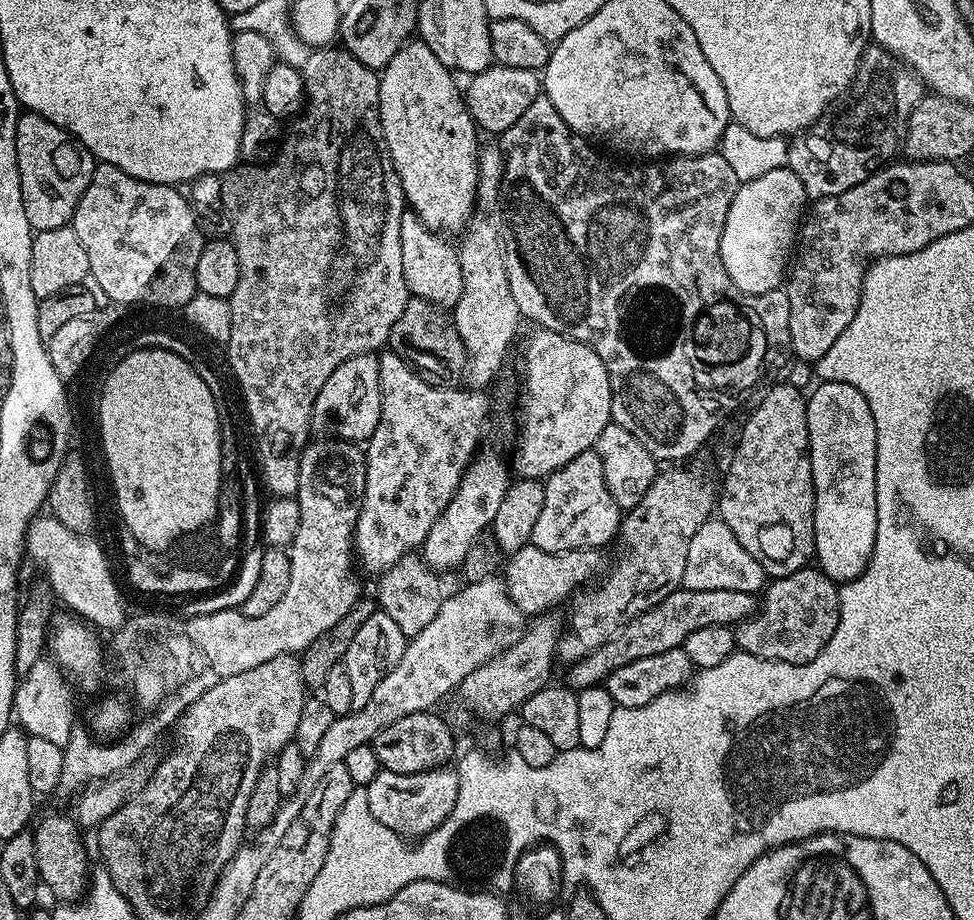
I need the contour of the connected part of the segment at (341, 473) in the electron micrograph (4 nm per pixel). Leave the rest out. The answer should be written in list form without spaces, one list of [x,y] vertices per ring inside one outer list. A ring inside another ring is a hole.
[[[313,439],[300,453],[298,490],[294,497],[298,502],[300,521],[298,534],[294,534],[294,542],[286,549],[290,562],[290,586],[286,586],[286,594],[278,598],[278,606],[259,618],[246,618],[243,611],[236,609],[235,612],[232,608],[212,610],[212,624],[208,624],[208,628],[216,628],[216,632],[224,632],[224,636],[216,636],[216,640],[196,636],[196,680],[200,680],[200,690],[204,689],[204,680],[212,680],[212,676],[224,680],[227,676],[242,674],[242,670],[254,670],[254,666],[262,666],[262,662],[270,662],[270,658],[304,652],[318,634],[326,634],[326,630],[344,618],[361,599],[360,584],[352,577],[352,564],[354,568],[356,519],[366,486],[365,453],[359,443],[331,439]]]

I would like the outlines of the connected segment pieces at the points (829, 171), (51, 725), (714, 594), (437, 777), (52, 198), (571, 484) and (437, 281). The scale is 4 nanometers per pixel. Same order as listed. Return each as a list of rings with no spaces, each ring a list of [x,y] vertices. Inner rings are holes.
[[[869,43],[846,99],[836,106],[841,108],[833,107],[819,116],[811,128],[788,140],[786,167],[802,178],[805,197],[815,202],[837,196],[885,167],[895,157],[892,155],[901,151],[910,114],[924,95],[925,85],[903,60],[879,44]]]
[[[42,658],[34,662],[34,666],[16,685],[16,693],[12,699],[15,723],[28,736],[47,738],[48,741],[54,742],[54,746],[64,749],[70,742],[70,730],[78,720],[75,710],[72,709],[71,691],[73,692],[73,689],[67,675],[61,672],[54,659]]]
[[[683,586],[674,594],[662,598],[658,606],[646,610],[638,618],[631,620],[614,639],[598,646],[586,658],[567,669],[567,687],[581,690],[603,685],[610,673],[626,662],[638,662],[638,658],[650,658],[654,654],[666,654],[666,650],[679,648],[702,626],[722,626],[723,628],[741,624],[750,618],[758,607],[758,600],[751,592],[742,590],[690,590]]]
[[[452,766],[414,774],[394,774],[381,770],[366,787],[368,809],[370,814],[374,814],[376,823],[383,828],[394,830],[405,838],[419,838],[433,832],[452,813],[454,802],[458,802],[459,789],[460,773]]]
[[[25,111],[16,117],[16,165],[20,175],[22,206],[33,233],[66,228],[97,166],[91,152],[80,147],[66,130],[54,126],[37,112]]]
[[[595,450],[578,454],[578,458],[570,458],[566,466],[554,470],[543,481],[546,499],[542,501],[542,514],[538,514],[538,523],[534,525],[534,534],[530,543],[538,546],[538,550],[547,552],[565,552],[579,548],[603,549],[603,544],[608,544],[617,539],[622,510],[618,502],[610,494],[606,486],[606,474],[602,474],[602,458],[598,458]]]
[[[405,210],[401,220],[402,275],[409,293],[415,299],[439,304],[445,310],[455,308],[462,298],[462,266],[460,252],[447,244],[441,233],[426,227],[416,213]]]

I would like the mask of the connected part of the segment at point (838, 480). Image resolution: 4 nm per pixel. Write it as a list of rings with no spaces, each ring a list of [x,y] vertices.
[[[825,380],[817,383],[812,396],[807,397],[808,409],[806,410],[806,422],[808,423],[808,453],[810,454],[810,466],[812,467],[812,489],[814,490],[814,553],[815,563],[821,572],[827,574],[830,579],[835,580],[837,585],[844,584],[848,580],[858,578],[866,570],[868,560],[872,557],[874,542],[878,534],[878,510],[876,509],[876,459],[878,458],[878,442],[874,430],[874,414],[870,414],[870,406],[866,402],[864,393],[854,390],[846,382],[830,382]]]

